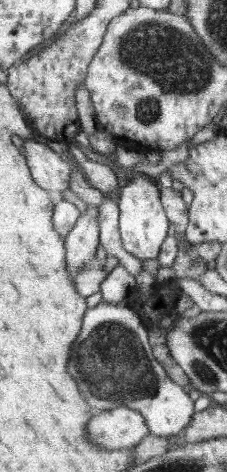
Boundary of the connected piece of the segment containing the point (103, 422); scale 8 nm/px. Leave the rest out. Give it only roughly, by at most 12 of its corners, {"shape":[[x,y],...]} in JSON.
{"shape":[[127,406],[96,412],[86,427],[105,450],[133,449],[149,434]]}

